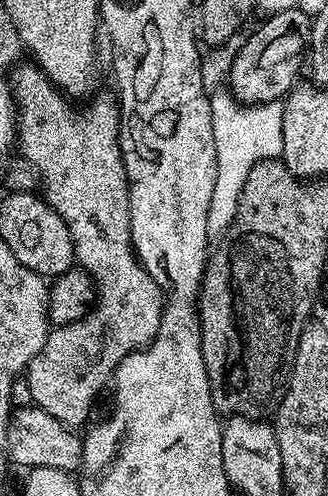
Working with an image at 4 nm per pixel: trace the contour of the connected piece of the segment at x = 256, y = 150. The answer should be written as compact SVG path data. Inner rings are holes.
M229 90L213 92L210 95L212 113L212 133L216 141L216 189L212 189L212 205L208 205L208 233L211 237L220 237L230 227L234 213L238 208L238 198L244 189L248 173L260 161L278 159L282 153L282 103L256 103L243 105L230 94Z

